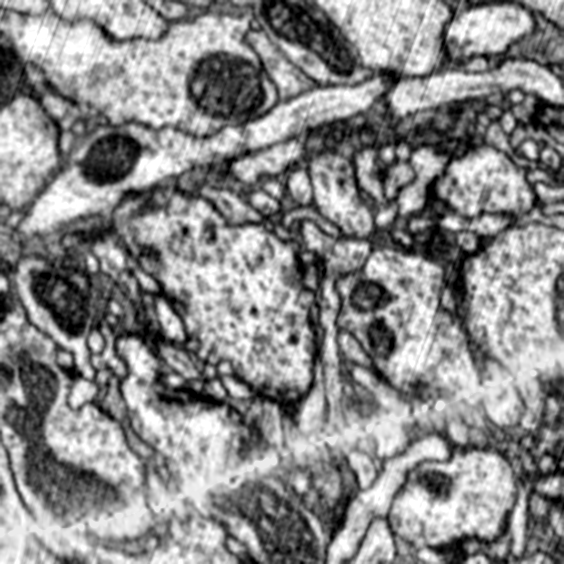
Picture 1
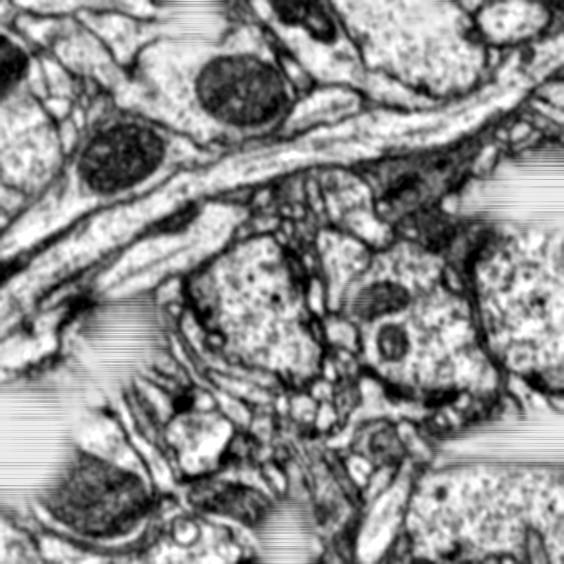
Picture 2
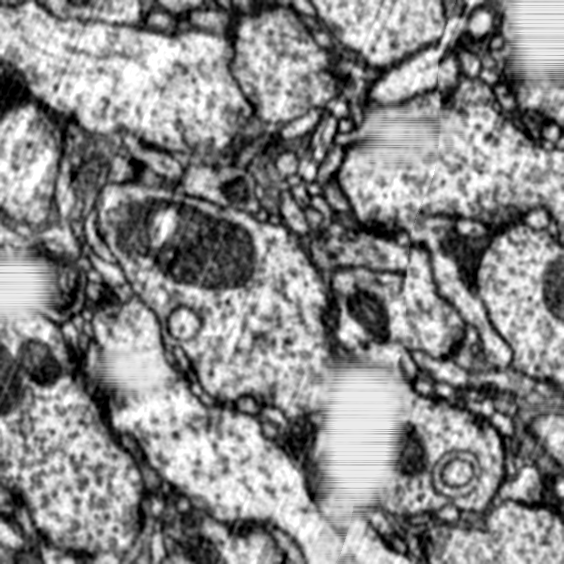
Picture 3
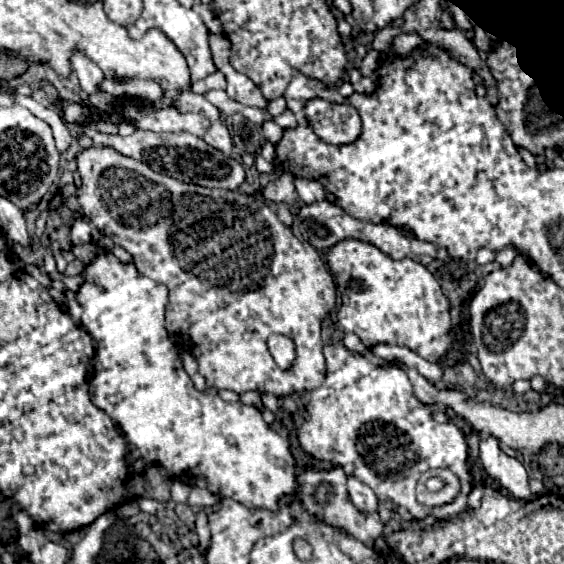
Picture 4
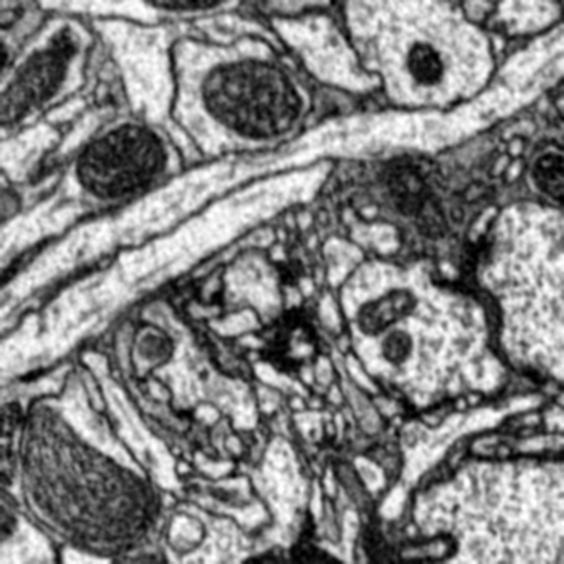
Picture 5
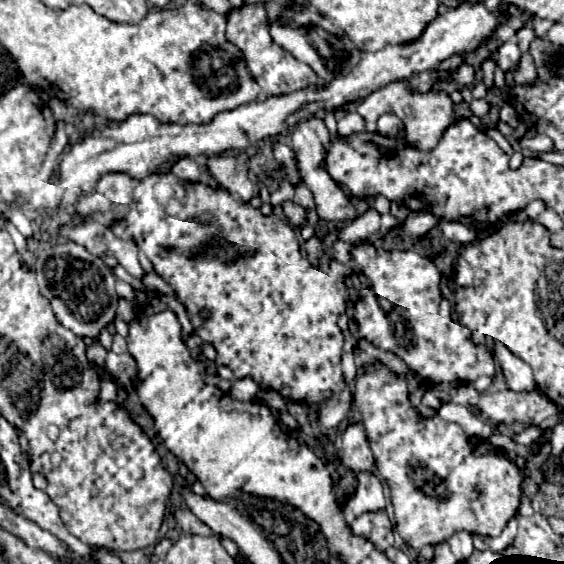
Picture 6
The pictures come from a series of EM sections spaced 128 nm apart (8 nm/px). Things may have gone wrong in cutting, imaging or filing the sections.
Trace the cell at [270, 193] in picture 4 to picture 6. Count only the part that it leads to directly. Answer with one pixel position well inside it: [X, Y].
[297, 214]

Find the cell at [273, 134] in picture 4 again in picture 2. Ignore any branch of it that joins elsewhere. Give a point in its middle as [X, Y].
[313, 190]

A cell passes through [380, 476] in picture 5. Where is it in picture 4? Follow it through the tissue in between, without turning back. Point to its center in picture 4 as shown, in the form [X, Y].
[324, 493]

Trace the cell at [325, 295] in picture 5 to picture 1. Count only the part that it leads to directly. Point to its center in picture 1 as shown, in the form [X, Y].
[351, 348]

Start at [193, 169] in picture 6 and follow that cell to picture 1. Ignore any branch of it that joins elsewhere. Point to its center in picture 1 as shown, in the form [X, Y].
[235, 208]

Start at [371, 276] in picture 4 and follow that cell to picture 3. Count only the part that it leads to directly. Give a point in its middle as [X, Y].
[384, 321]

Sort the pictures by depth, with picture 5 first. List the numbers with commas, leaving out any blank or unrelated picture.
5, 2, 1, 6, 3, 4

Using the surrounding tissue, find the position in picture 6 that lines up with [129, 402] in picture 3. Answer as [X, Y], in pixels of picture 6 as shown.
[148, 394]

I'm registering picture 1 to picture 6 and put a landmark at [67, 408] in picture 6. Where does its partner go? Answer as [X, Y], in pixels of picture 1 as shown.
[43, 404]

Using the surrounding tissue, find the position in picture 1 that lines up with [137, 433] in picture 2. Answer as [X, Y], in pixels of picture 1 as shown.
[129, 435]

